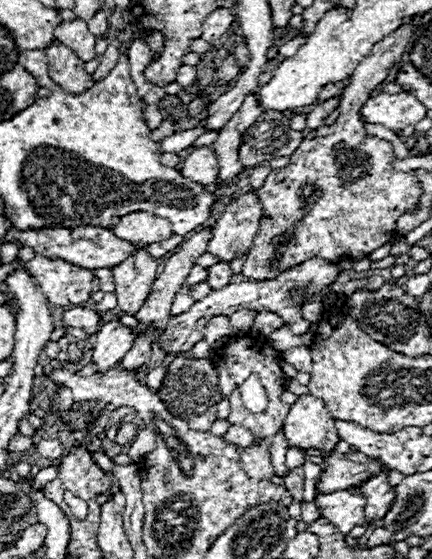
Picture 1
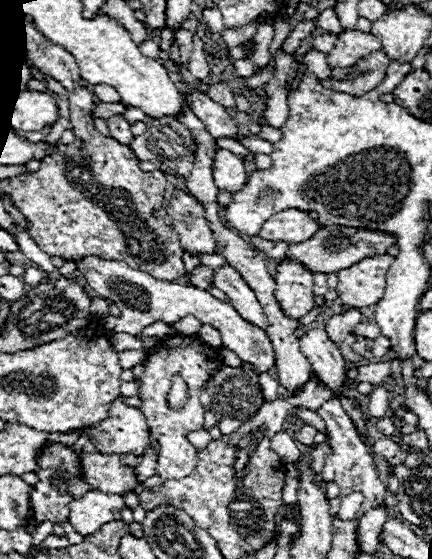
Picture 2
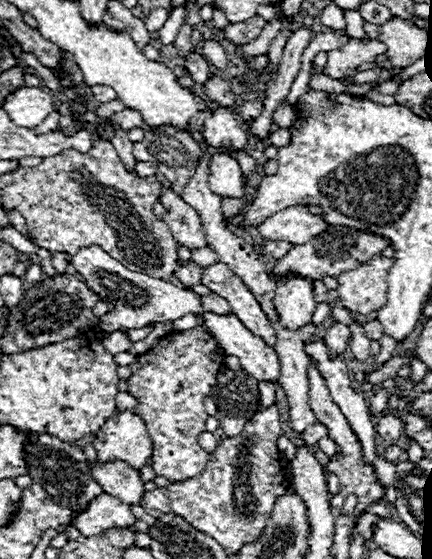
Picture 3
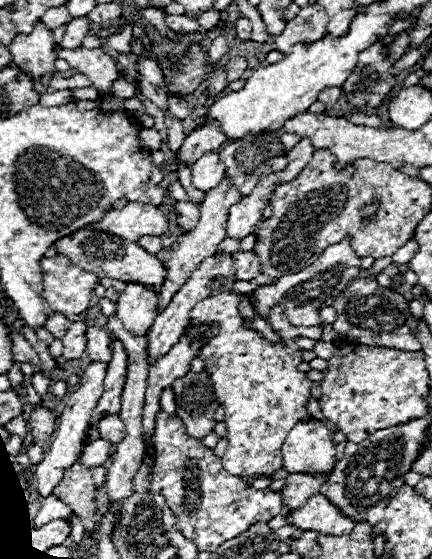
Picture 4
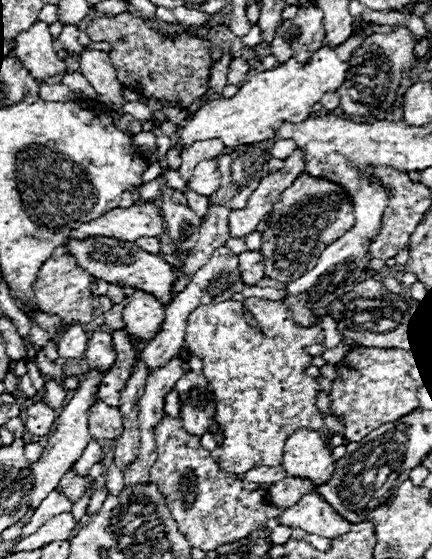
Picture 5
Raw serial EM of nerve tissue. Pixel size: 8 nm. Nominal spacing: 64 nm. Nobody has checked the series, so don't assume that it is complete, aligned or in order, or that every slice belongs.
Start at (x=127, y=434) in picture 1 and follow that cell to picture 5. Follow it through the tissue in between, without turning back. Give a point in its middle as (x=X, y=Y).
(x=105, y=423)

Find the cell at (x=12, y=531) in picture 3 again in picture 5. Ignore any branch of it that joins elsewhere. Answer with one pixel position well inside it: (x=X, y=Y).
(x=370, y=483)

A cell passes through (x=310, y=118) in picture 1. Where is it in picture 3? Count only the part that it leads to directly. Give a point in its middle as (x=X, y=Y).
(x=124, y=145)

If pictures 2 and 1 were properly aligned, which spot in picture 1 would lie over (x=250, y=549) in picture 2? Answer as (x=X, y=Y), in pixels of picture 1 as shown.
(x=172, y=550)

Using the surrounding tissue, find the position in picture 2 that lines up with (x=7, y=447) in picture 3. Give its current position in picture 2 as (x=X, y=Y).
(x=8, y=444)

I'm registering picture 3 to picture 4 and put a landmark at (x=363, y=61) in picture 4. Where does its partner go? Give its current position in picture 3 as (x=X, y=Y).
(x=69, y=60)

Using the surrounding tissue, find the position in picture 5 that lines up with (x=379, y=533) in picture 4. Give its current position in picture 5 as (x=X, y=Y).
(x=378, y=529)

